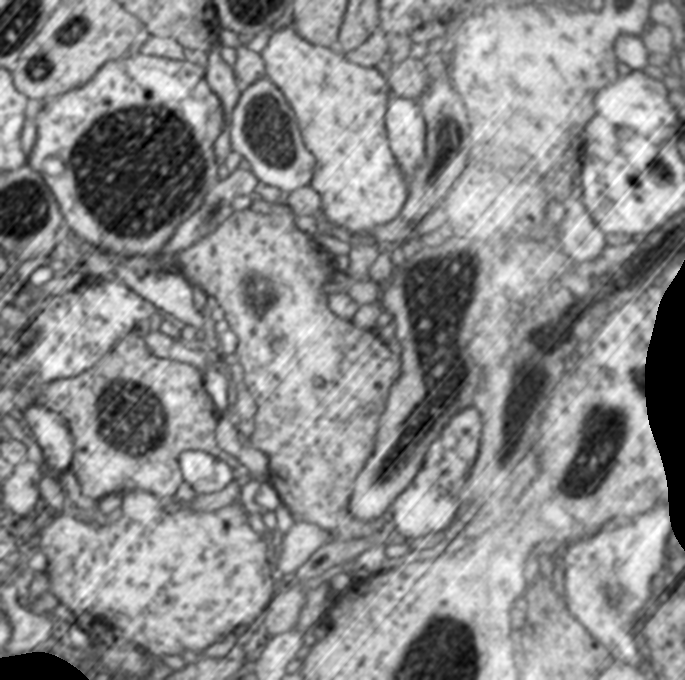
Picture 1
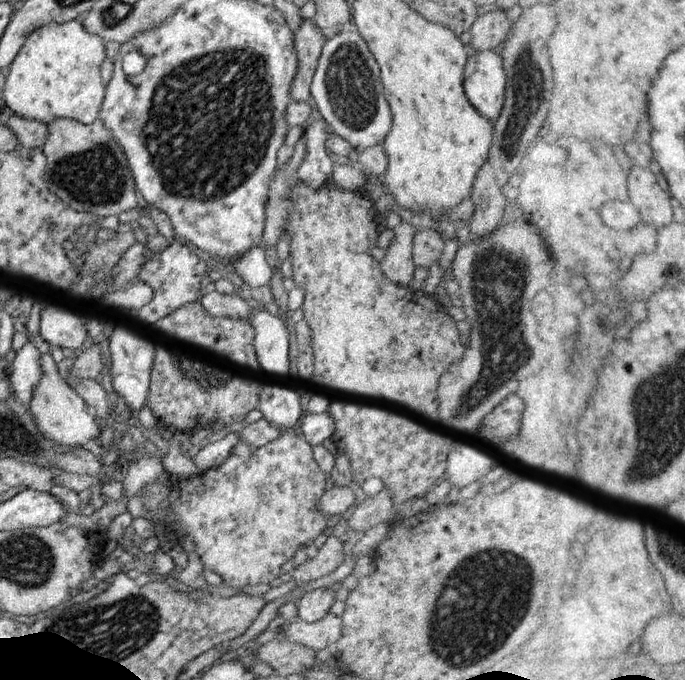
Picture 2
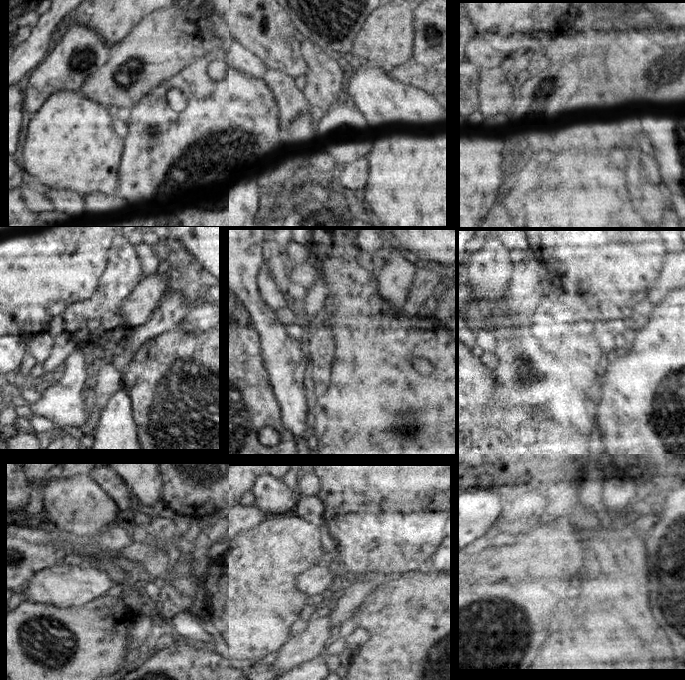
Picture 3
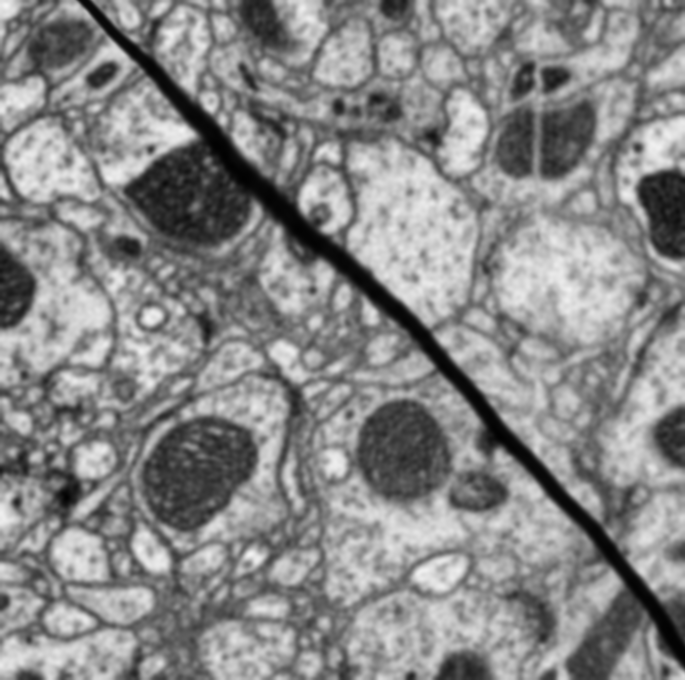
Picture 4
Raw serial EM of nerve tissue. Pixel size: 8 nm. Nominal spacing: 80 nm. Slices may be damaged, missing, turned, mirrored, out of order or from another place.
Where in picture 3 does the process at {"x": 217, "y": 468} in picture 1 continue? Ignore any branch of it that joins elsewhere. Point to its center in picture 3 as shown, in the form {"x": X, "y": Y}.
{"x": 272, "y": 496}

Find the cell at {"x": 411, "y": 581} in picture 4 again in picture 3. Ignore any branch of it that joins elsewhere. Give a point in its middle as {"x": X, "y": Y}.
{"x": 476, "y": 512}

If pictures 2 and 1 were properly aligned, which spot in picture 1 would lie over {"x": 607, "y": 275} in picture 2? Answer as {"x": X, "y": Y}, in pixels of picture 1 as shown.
{"x": 539, "y": 300}

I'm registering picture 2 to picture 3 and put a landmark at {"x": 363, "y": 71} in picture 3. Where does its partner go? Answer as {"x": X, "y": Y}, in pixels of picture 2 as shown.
{"x": 375, "y": 2}

